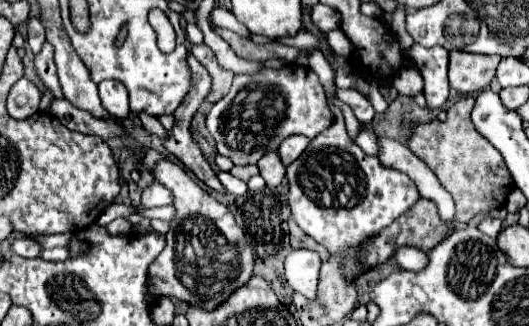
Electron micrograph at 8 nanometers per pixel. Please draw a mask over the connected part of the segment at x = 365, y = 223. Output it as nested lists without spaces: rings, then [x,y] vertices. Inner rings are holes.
[[[337,118],[327,130],[315,136],[307,150],[289,164],[287,180],[293,220],[305,234],[323,244],[331,256],[341,258],[345,278],[357,278],[367,272],[361,262],[361,246],[401,214],[409,212],[419,200],[419,192],[407,174],[383,166],[375,156],[367,156],[347,136],[343,118]]]

